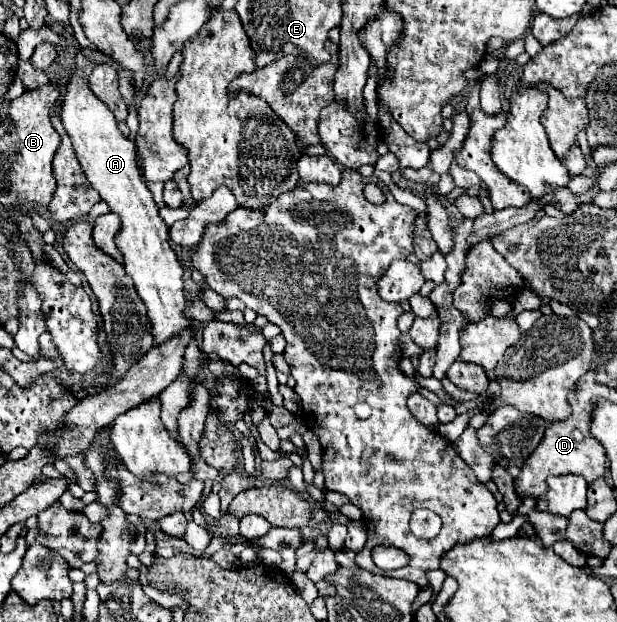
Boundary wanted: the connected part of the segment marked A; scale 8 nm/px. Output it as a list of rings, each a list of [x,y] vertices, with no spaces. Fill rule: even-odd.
[[[72,69],[68,77],[68,85],[62,93],[60,103],[60,119],[72,139],[78,163],[82,165],[86,179],[94,189],[98,189],[102,201],[108,203],[110,211],[118,214],[121,219],[122,227],[116,233],[114,243],[124,257],[126,275],[132,277],[134,287],[146,305],[154,345],[162,345],[170,337],[180,335],[180,331],[194,331],[192,321],[184,317],[184,309],[188,305],[182,283],[184,271],[170,247],[169,227],[159,215],[152,193],[138,171],[136,145],[120,133],[114,115],[100,99],[94,97],[82,69]]]

